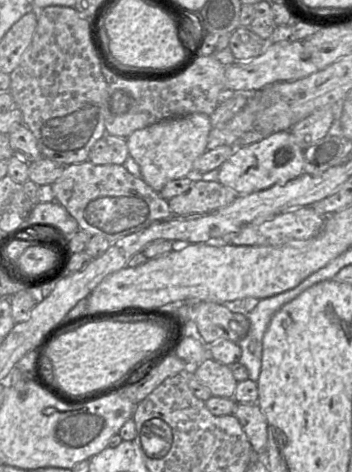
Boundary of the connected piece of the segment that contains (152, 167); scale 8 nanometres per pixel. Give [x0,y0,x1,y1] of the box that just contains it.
[126,113,212,192]

